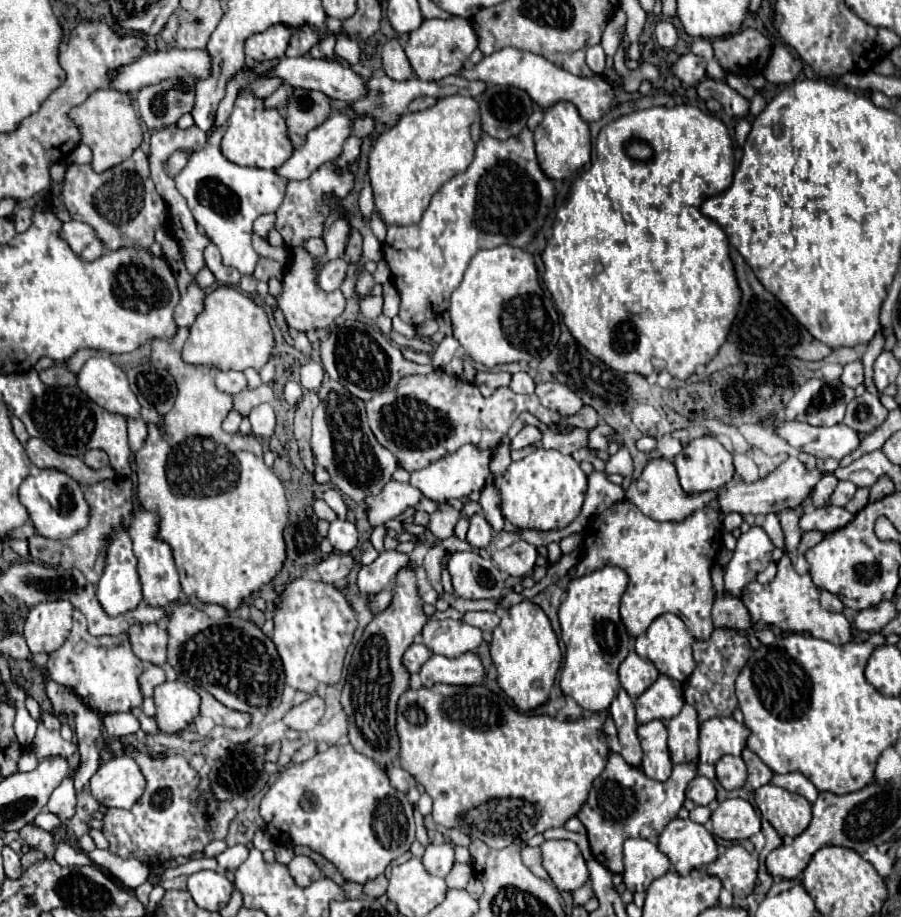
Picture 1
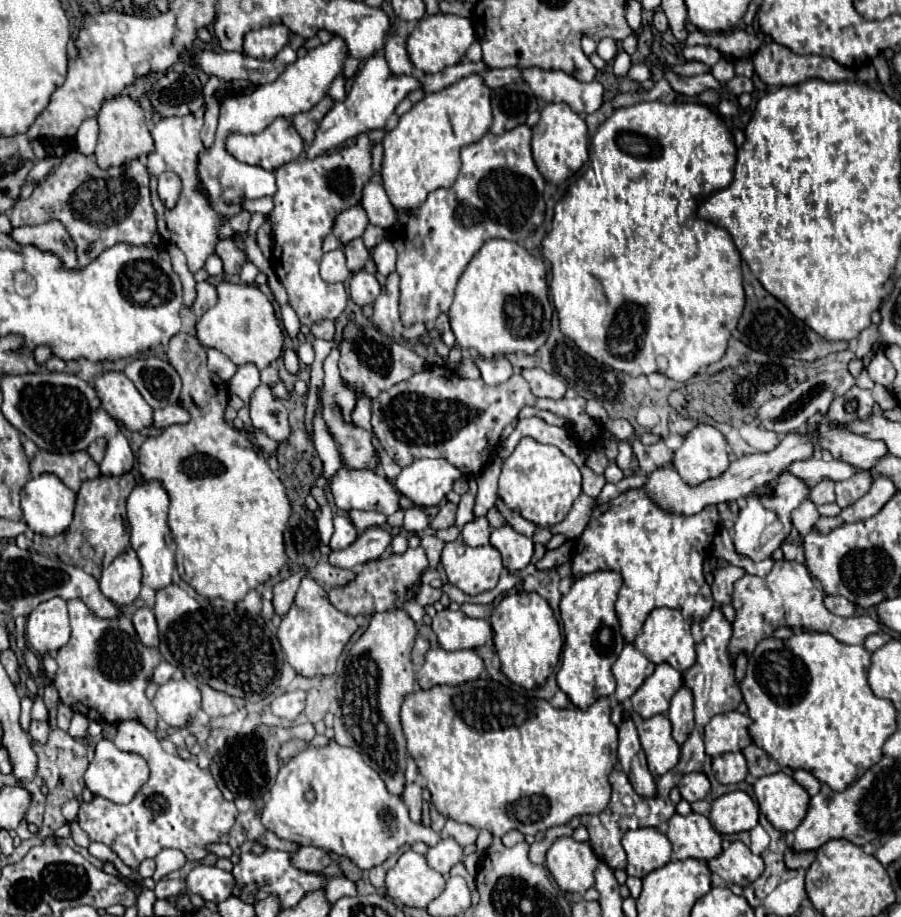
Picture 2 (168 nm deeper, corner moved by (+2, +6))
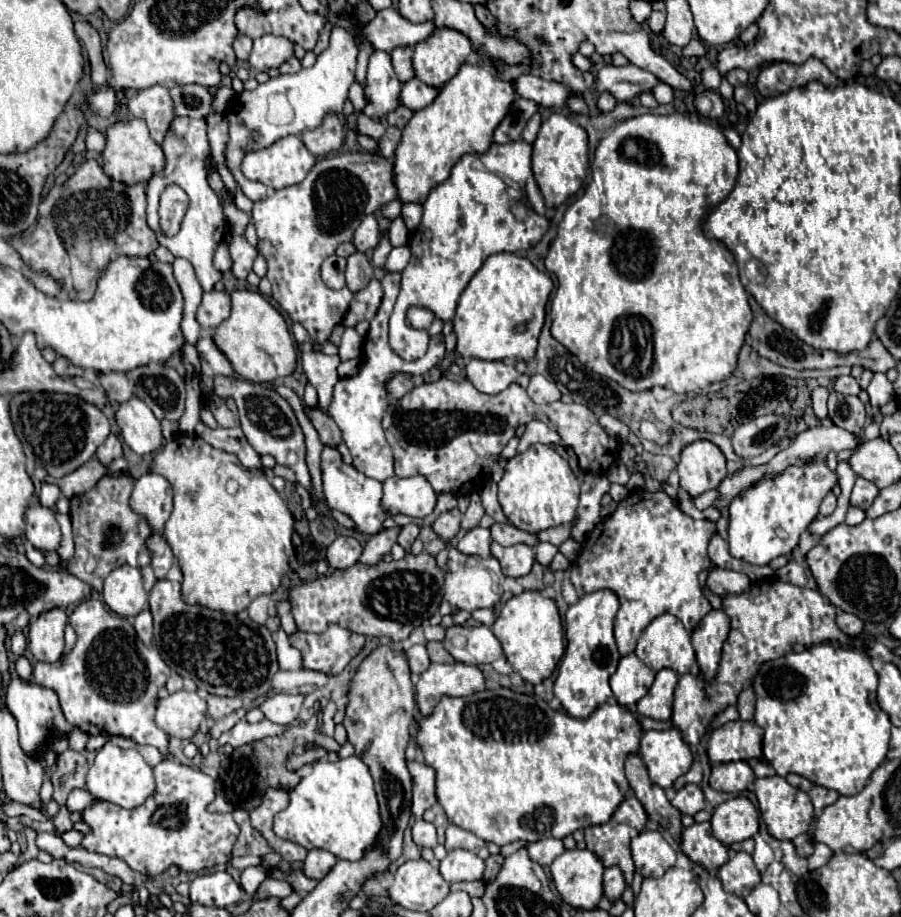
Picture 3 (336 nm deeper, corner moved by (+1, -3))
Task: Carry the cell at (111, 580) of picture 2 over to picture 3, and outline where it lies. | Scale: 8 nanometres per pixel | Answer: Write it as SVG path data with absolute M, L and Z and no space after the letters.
M122 565L104 579L104 601L120 617L136 617L148 603L140 569Z

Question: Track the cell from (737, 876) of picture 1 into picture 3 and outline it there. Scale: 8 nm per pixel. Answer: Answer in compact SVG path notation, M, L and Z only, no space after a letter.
M738 851L728 863L724 863L718 869L718 879L722 881L722 887L728 893L746 897L760 883L760 873L758 873L750 853Z

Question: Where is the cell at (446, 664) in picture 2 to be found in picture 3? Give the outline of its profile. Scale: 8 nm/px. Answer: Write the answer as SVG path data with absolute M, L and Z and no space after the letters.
M432 663L416 683L416 701L426 717L442 697L468 697L484 691L484 675L476 665Z

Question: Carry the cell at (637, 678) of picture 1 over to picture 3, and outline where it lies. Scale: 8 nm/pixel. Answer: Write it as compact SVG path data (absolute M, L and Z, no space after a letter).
M634 653L620 659L616 673L610 677L610 687L620 705L634 705L644 697L654 681L654 671L648 669Z

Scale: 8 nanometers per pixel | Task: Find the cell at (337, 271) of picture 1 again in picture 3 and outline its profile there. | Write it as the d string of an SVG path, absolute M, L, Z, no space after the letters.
M330 255L322 263L322 281L330 289L342 289L342 287L346 287L344 271L346 271L346 259L344 257L338 257L338 255Z

